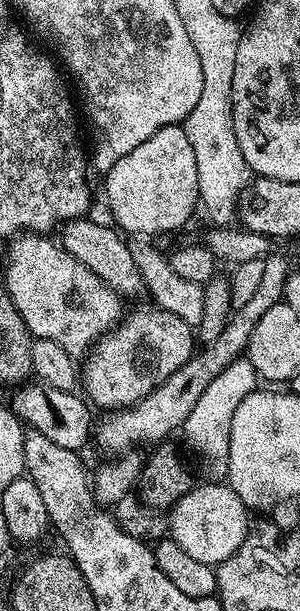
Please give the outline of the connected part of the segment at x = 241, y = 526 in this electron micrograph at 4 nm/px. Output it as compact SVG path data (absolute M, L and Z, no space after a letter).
M206 484L210 486L195 485L184 497L169 511L168 534L189 552L195 560L203 564L218 567L221 562L228 560L240 544L244 544L246 535L251 529L251 515L246 505L236 496L236 492L228 484Z

